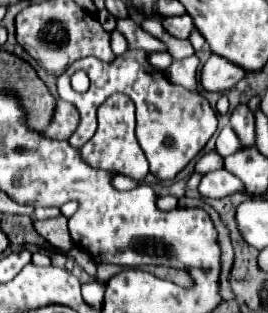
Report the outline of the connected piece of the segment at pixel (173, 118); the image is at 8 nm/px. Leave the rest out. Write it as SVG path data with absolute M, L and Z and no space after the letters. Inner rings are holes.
M127 50L125 54L117 56L113 62L101 62L99 58L87 56L73 62L59 78L57 90L65 102L71 102L79 114L81 122L79 128L69 138L69 144L81 148L93 134L95 134L95 112L103 104L103 100L115 92L123 92L131 96L137 106L137 140L143 148L149 170L159 180L173 180L209 142L209 138L217 130L217 112L207 102L205 96L193 94L183 86L169 82L169 78L149 64L149 54L145 50ZM85 70L91 86L85 94L79 94L71 88L69 78L73 72Z

